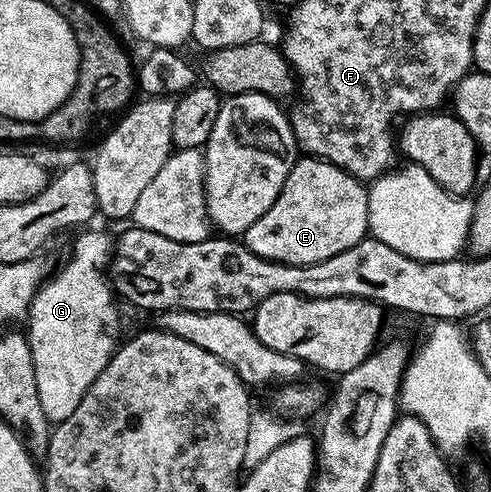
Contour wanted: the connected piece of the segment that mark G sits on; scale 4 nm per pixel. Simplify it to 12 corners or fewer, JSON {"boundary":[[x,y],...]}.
{"boundary":[[75,234],[28,308],[38,400],[74,415],[118,348],[114,241]]}

